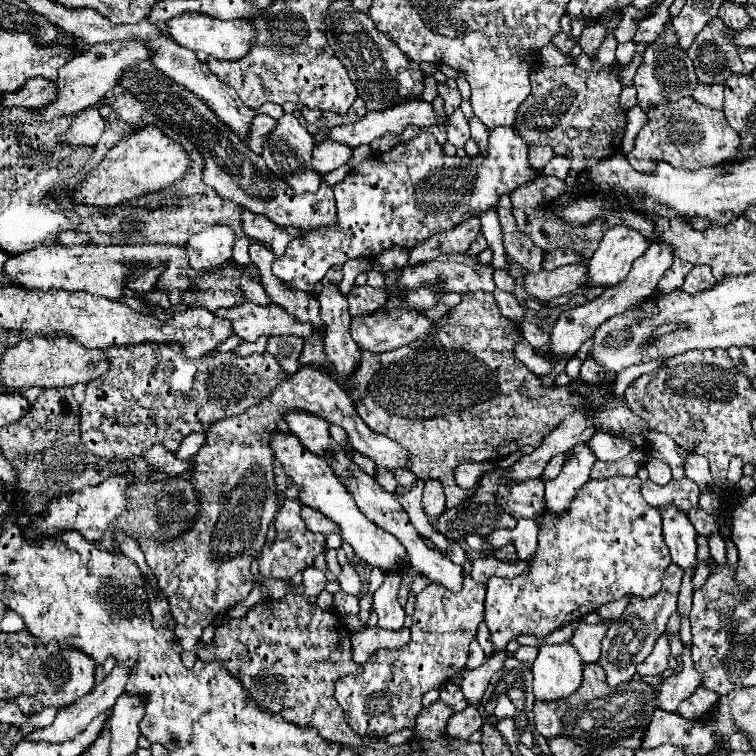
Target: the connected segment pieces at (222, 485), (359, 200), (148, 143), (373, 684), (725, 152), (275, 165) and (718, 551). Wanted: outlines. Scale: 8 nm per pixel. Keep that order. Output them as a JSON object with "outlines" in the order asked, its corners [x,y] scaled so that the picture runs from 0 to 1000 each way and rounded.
{"outlines":[[[[415,481],[397,484],[394,492],[368,508],[349,532],[328,540],[323,548],[278,561],[272,569],[275,579],[257,603],[257,619],[249,624],[265,651],[265,680],[259,693],[251,704],[228,717],[209,720],[204,714],[185,714],[193,743],[209,765],[212,783],[225,796],[233,823],[230,837],[245,861],[257,860],[269,833],[282,824],[286,815],[312,796],[320,796],[333,780],[336,762],[331,759],[331,746],[349,722],[354,696],[365,685],[365,640],[360,627],[357,579],[368,569],[365,558],[392,542],[410,545],[437,561],[452,563],[466,590],[492,606],[497,616],[524,622],[534,619],[540,611],[540,598],[524,590],[513,577],[492,571],[471,548],[460,519],[439,503],[434,489]]],[[[653,169],[648,175],[648,190],[646,190],[646,209],[606,209],[606,206],[590,206],[585,193],[577,188],[577,183],[558,172],[550,183],[524,190],[519,198],[508,204],[495,204],[484,209],[471,225],[460,228],[452,241],[442,246],[442,262],[447,275],[447,294],[444,302],[426,302],[423,307],[402,307],[397,317],[386,317],[378,328],[378,336],[370,344],[360,347],[360,360],[373,373],[384,376],[392,384],[407,384],[413,386],[418,376],[429,368],[434,354],[444,349],[455,349],[463,341],[495,341],[505,331],[516,328],[519,323],[548,328],[553,320],[569,315],[571,310],[595,304],[614,294],[622,283],[635,283],[638,278],[656,272],[661,257],[675,257],[688,243],[704,241],[709,235],[709,225],[698,217],[698,196],[688,180],[680,177],[680,169]]],[[[190,167],[188,172],[159,185],[140,209],[116,230],[116,235],[98,251],[98,267],[127,272],[156,272],[175,262],[217,251],[241,238],[251,225],[251,204],[238,188],[222,183],[209,167]]],[[[622,762],[614,765],[611,783],[601,786],[593,783],[587,775],[571,770],[566,772],[553,788],[550,788],[550,807],[545,815],[545,847],[524,860],[497,860],[487,876],[481,876],[481,889],[476,894],[452,894],[444,902],[444,926],[452,934],[455,944],[460,947],[460,958],[471,963],[479,974],[495,971],[503,976],[511,976],[519,968],[526,968],[532,963],[548,963],[550,950],[558,942],[558,921],[566,913],[585,910],[593,899],[598,899],[603,892],[608,892],[619,876],[619,857],[622,849],[630,844],[630,831],[640,820],[640,783],[643,778],[638,772],[630,772]]],[[[915,130],[892,138],[873,138],[857,146],[857,161],[849,167],[839,185],[839,196],[828,212],[844,228],[862,228],[862,212],[878,212],[897,222],[926,222],[971,214],[979,206],[979,177],[963,167],[958,148],[921,138]]],[[[376,151],[368,159],[368,167],[357,175],[357,180],[349,190],[347,209],[352,212],[352,220],[373,241],[378,241],[392,257],[418,254],[423,249],[426,233],[421,228],[415,228],[415,222],[413,222],[413,198],[415,198],[415,183],[410,180],[410,175],[394,161],[394,156],[389,156],[389,151]]],[[[944,704],[944,706],[939,709],[939,730],[942,730],[942,735],[947,738],[950,746],[955,746],[955,749],[963,746],[963,738],[960,738],[960,720],[958,720],[952,704]]]]}

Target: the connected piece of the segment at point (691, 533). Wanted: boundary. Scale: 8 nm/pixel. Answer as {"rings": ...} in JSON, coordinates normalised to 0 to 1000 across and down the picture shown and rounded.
{"rings":[[[873,672],[878,690],[878,717],[886,725],[889,743],[899,751],[921,754],[921,701],[910,683],[899,683],[894,672]]]}

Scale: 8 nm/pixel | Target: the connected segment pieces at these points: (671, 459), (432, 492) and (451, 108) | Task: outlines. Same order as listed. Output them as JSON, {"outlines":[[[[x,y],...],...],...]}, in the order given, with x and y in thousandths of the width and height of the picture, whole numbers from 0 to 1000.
{"outlines":[[[[857,571],[857,582],[862,587],[862,603],[870,608],[884,611],[884,616],[889,619],[889,630],[897,635],[905,630],[905,608],[897,601],[897,590],[878,574],[870,571]]],[[[563,635],[558,672],[563,683],[582,683],[582,677],[587,677],[590,656],[587,656],[587,643],[582,635]]],[[[579,111],[579,124],[587,130],[590,151],[598,153],[598,148],[603,148],[608,143],[608,135],[611,135],[611,127],[608,127],[606,116],[593,116],[590,111]]]]}

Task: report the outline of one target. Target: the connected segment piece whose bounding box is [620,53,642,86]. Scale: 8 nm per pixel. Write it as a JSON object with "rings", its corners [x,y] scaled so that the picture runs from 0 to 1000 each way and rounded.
{"rings":[[[841,70],[837,75],[837,81],[823,89],[820,94],[820,101],[823,101],[823,106],[825,106],[825,114],[836,114],[837,112],[837,102],[841,98],[841,93],[849,81],[848,70]]]}

